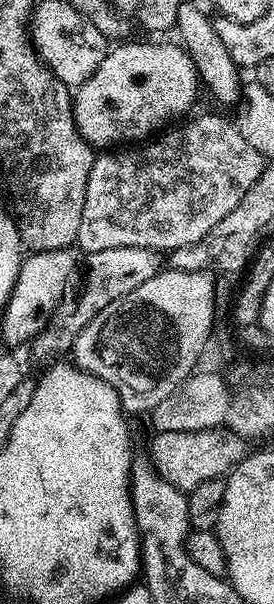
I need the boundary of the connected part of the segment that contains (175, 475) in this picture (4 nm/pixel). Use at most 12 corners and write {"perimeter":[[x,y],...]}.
{"perimeter":[[227,428],[159,431],[150,465],[174,488],[224,478],[246,457]]}

